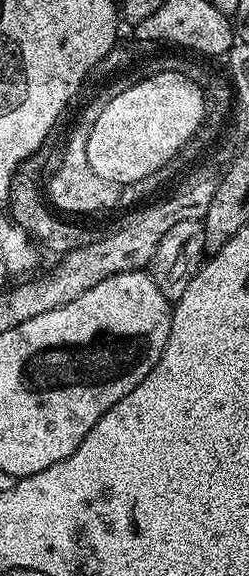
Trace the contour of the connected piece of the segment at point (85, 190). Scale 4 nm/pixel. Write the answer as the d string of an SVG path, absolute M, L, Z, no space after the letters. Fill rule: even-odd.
M107 85L100 87L103 88L96 93L95 100L80 113L79 120L76 121L75 128L72 129L71 136L67 139L67 148L63 151L63 160L60 161L55 176L45 183L45 195L52 208L56 212L66 213L71 217L91 215L94 211L107 211L119 203L120 184L97 177L97 173L93 173L93 169L89 165L87 146L89 145L89 133L93 129L93 121L97 121L97 117L101 117L104 103L108 103L113 94L112 88L107 88Z

